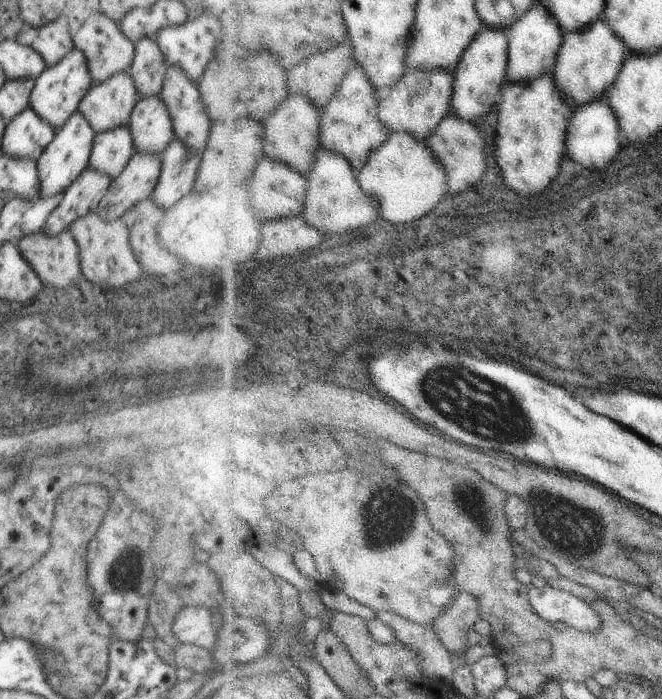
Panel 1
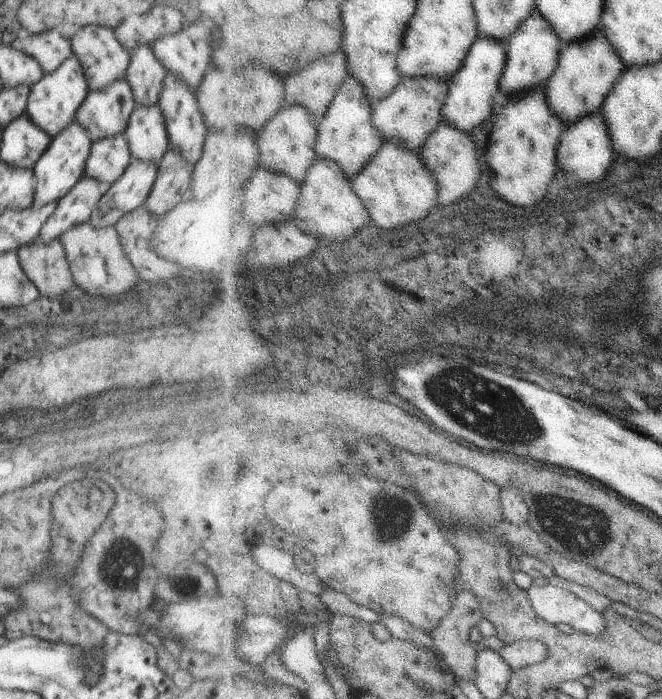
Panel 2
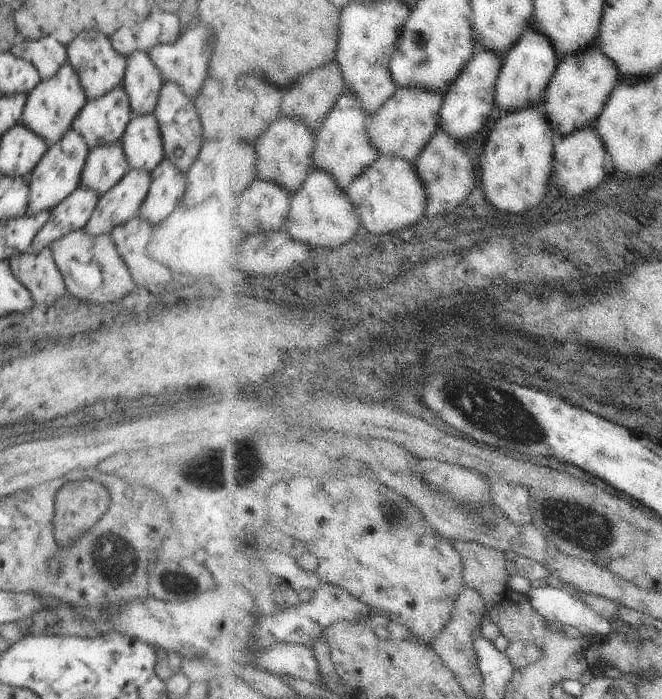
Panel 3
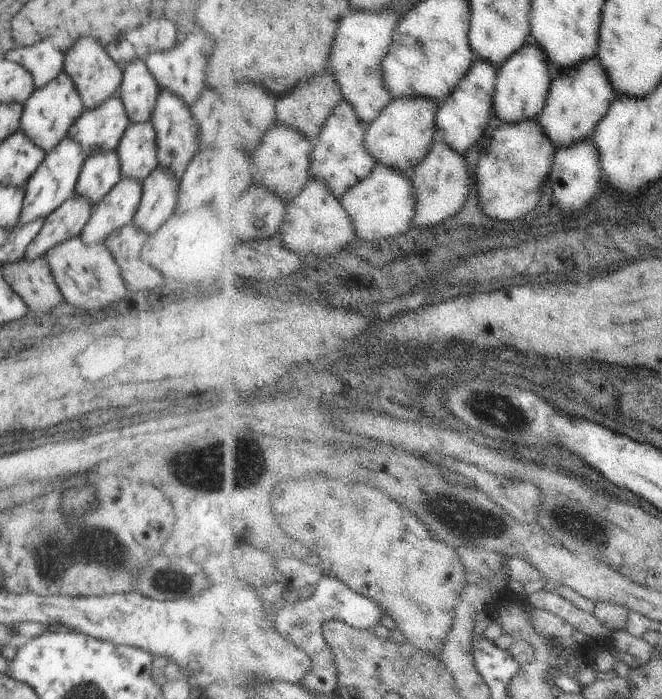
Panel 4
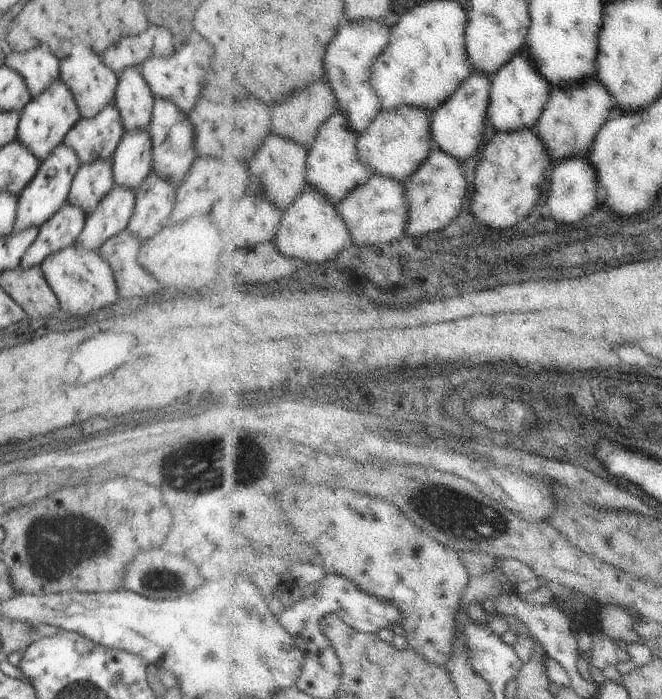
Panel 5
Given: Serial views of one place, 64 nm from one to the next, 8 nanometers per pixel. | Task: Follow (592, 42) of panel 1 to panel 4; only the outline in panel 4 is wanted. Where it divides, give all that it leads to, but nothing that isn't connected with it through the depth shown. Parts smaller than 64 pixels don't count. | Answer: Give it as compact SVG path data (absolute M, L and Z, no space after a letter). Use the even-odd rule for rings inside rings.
M596 58L588 64L582 64L580 68L569 69L554 79L551 98L538 119L557 150L570 148L594 138L617 99L616 87L604 65Z

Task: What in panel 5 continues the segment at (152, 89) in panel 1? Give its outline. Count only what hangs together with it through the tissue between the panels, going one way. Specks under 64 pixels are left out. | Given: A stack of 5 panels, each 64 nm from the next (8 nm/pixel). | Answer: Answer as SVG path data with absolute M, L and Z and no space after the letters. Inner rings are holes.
M140 66L126 68L118 77L113 104L116 104L124 131L140 132L149 127L154 110L154 94L140 74Z

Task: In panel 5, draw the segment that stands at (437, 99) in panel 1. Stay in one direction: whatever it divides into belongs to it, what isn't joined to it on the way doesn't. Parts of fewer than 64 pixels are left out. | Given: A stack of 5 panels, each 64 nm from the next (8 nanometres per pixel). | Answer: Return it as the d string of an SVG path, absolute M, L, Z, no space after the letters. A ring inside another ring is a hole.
M398 107L382 111L375 123L365 132L359 142L359 155L376 175L393 178L407 184L423 167L435 149L432 117L418 107Z

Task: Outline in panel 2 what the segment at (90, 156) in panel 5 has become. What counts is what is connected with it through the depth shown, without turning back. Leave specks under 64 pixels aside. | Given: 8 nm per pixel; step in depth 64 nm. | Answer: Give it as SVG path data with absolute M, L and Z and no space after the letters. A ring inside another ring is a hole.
M120 78L103 91L90 91L74 120L86 129L94 144L106 137L123 134L136 106L130 85L125 78Z

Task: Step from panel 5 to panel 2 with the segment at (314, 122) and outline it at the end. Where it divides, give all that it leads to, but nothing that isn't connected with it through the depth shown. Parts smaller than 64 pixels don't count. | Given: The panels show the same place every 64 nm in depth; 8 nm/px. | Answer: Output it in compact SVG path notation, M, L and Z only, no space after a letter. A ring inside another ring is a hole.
M342 48L331 57L315 61L301 73L287 78L287 97L284 108L289 109L300 104L306 107L312 114L314 120L319 125L325 119L328 111L331 110L335 98L338 96L340 89L349 77L349 60L347 54ZM317 62L317 63L316 63Z

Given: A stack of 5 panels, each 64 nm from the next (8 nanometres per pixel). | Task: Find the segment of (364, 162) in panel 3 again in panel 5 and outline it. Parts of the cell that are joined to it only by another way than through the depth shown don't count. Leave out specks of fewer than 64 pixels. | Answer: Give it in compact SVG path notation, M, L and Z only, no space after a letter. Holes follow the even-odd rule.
M342 112L336 113L320 131L308 157L307 179L310 185L320 189L337 208L357 188L364 186L373 176L373 170L364 164L359 152L361 134L357 133Z

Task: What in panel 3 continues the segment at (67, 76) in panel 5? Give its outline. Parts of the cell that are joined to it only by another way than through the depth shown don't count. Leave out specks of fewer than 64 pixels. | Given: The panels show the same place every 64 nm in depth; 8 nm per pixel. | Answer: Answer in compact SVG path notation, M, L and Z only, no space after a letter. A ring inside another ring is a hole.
M82 32L66 47L67 63L75 68L87 102L99 99L121 85L126 68L126 57L114 51L114 48L110 46L110 40L104 34Z

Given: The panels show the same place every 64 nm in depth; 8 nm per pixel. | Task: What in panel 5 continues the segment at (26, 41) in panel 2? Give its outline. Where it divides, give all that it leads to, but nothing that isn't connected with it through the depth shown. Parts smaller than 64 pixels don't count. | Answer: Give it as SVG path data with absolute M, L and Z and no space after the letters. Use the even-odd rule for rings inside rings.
M48 44L27 52L13 51L5 61L5 66L18 70L24 76L31 98L40 96L54 80L59 79L61 61L54 56Z

